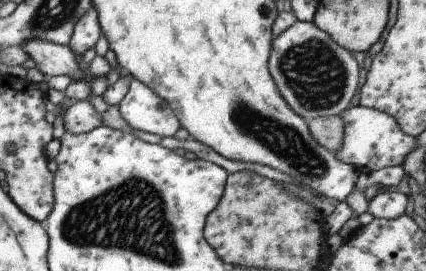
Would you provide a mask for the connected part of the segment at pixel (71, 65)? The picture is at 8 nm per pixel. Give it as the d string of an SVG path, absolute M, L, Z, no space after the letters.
M38 37L20 45L44 77L66 75L72 82L85 77L85 69L66 47L41 41Z

